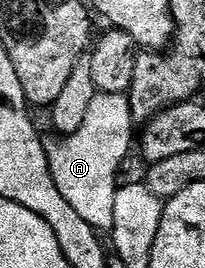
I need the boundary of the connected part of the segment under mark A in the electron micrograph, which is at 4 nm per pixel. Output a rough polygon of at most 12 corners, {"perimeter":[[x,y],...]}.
{"perimeter":[[101,92],[77,132],[47,145],[54,186],[97,230],[114,227],[134,146],[125,93]]}

